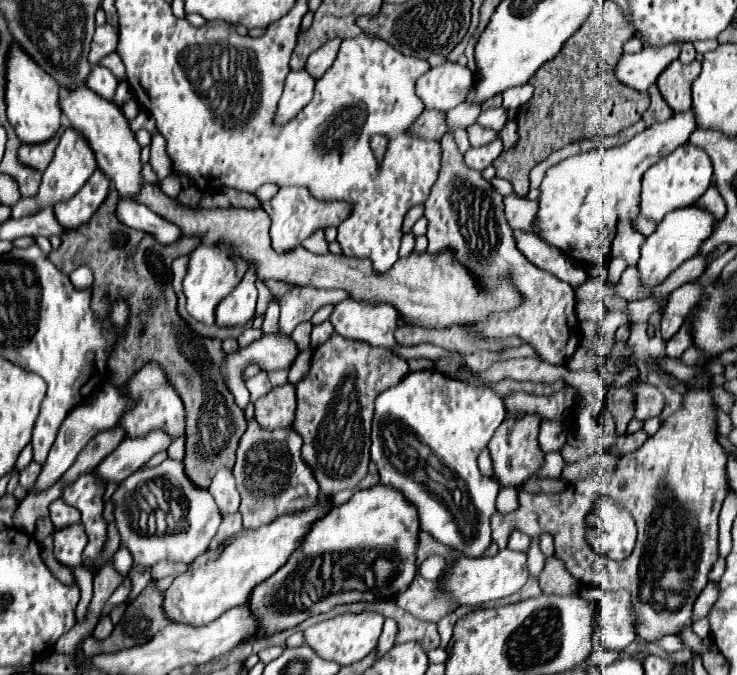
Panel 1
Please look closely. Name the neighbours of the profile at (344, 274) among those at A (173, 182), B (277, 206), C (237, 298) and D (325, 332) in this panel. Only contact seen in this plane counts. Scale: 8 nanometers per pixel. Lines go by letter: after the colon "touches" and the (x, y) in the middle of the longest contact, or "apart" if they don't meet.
A: touches (166, 192)
B: touches (270, 237)
C: touches (254, 271)
D: apart

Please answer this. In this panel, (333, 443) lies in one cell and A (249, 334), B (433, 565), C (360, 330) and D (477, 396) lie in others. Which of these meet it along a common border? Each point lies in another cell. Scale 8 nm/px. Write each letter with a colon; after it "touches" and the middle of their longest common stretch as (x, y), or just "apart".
A: apart
B: apart
C: touches (372, 345)
D: touches (374, 409)

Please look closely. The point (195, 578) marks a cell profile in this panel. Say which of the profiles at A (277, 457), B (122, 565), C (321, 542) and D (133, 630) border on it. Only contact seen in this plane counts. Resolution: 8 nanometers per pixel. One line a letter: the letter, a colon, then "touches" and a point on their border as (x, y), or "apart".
A: touches (281, 516)
B: apart
C: touches (288, 555)
D: touches (162, 609)

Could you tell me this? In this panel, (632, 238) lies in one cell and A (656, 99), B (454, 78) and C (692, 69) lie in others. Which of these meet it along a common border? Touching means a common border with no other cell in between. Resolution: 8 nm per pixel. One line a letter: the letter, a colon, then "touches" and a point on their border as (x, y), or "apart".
A: touches (662, 121)
B: apart
C: touches (682, 111)

